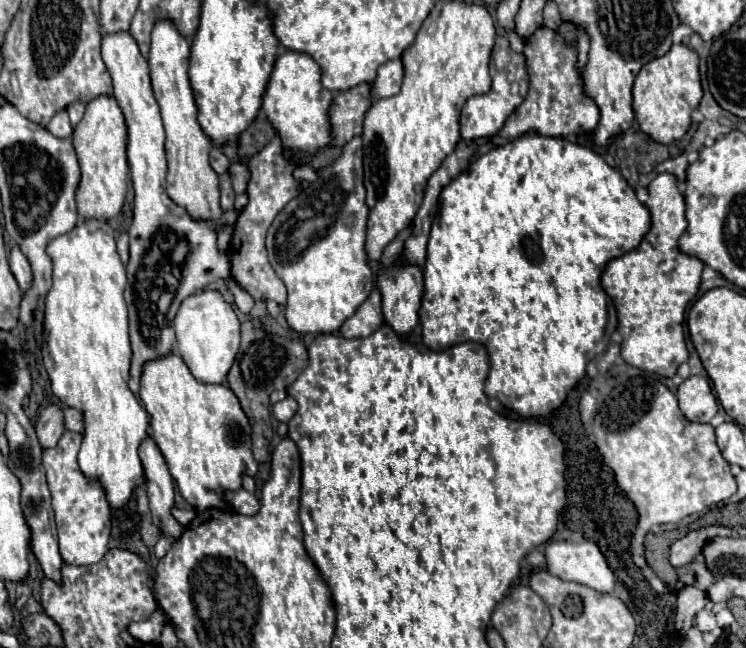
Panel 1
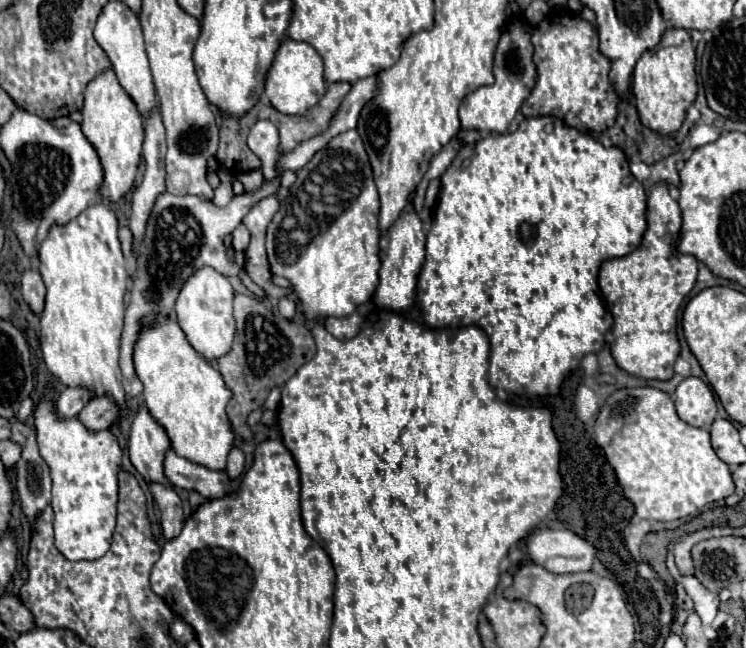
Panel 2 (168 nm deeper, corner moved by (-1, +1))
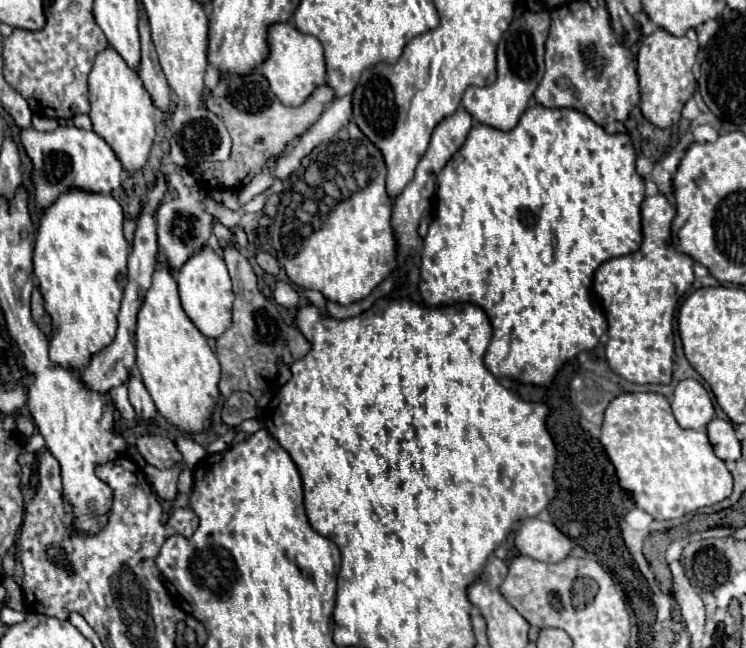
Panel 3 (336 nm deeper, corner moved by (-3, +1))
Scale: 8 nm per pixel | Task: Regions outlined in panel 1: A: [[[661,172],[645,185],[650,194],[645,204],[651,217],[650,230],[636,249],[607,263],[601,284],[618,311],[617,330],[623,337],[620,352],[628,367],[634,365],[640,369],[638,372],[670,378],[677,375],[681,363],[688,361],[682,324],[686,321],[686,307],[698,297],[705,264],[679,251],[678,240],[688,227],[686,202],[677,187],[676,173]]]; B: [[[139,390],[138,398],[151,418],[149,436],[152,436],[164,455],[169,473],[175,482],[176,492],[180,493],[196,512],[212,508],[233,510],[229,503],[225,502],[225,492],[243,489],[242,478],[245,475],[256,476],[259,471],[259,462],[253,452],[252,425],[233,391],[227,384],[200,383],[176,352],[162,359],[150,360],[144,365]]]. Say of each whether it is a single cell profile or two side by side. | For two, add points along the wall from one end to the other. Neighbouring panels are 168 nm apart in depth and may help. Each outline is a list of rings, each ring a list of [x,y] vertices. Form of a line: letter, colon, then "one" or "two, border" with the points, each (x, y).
A: one
B: one

